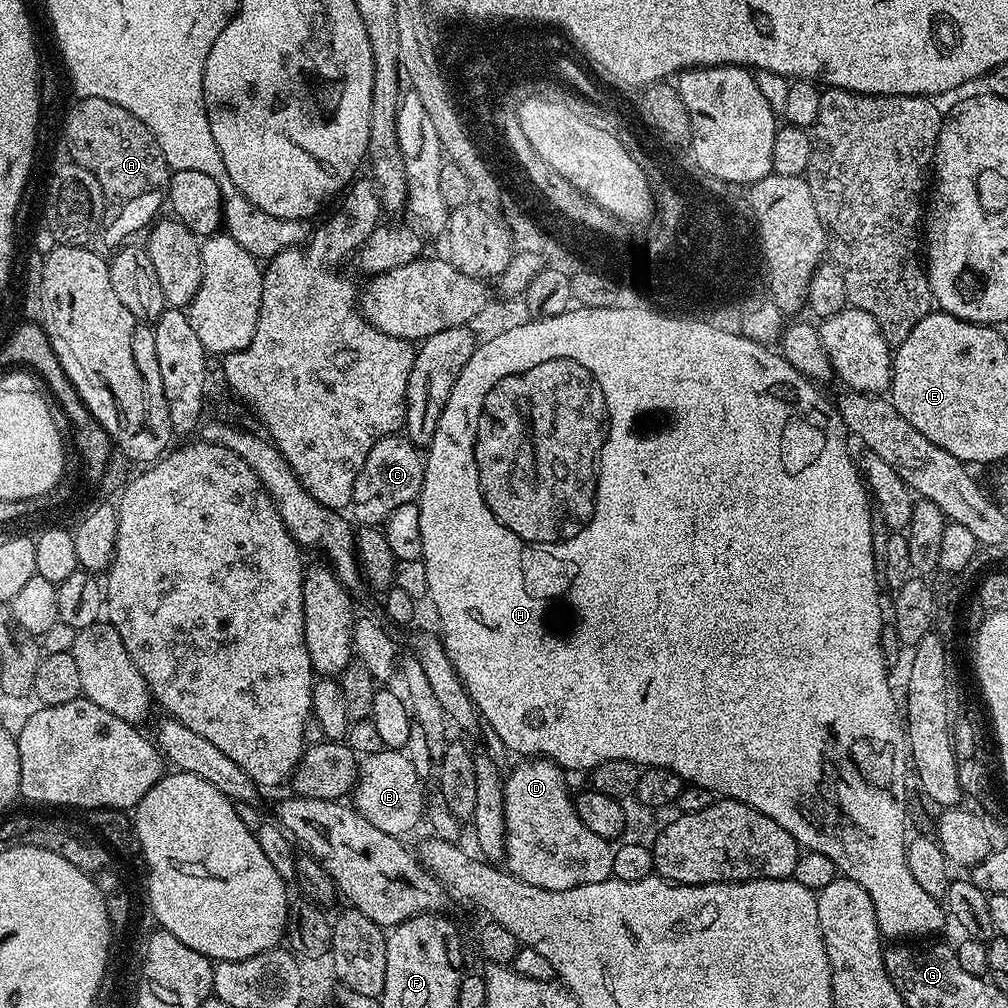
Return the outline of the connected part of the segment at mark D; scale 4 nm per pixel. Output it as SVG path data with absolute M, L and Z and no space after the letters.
M524 758L512 768L512 773L504 776L504 817L506 818L506 838L504 839L503 863L507 871L530 886L542 886L542 890L570 890L574 886L586 886L590 882L602 882L612 876L614 848L594 830L586 827L586 822L578 818L578 810L573 793L568 793L564 781L565 769L559 768L552 760Z

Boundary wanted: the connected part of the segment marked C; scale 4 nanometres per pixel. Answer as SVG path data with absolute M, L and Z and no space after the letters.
M392 433L380 439L370 450L362 470L354 480L350 505L350 512L355 518L353 521L358 521L362 526L381 525L398 506L413 503L419 497L423 481L423 455L417 445L401 433Z

